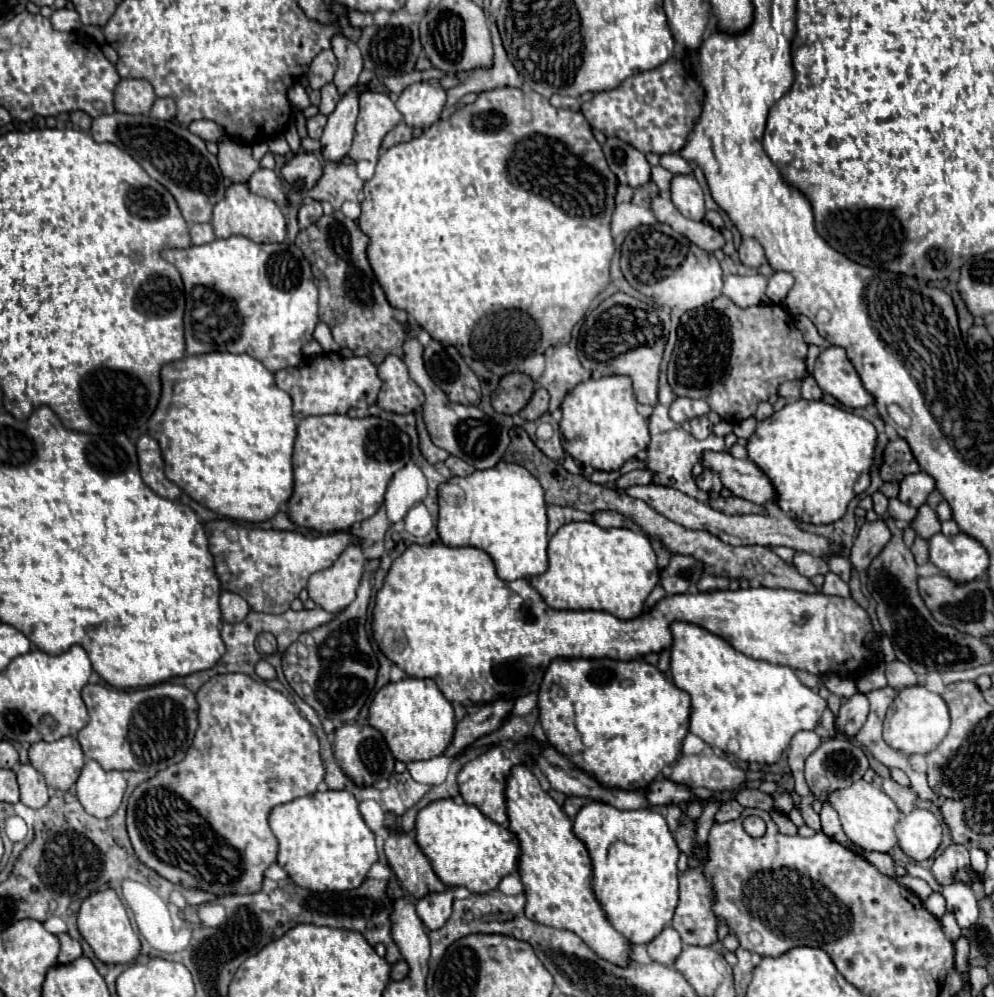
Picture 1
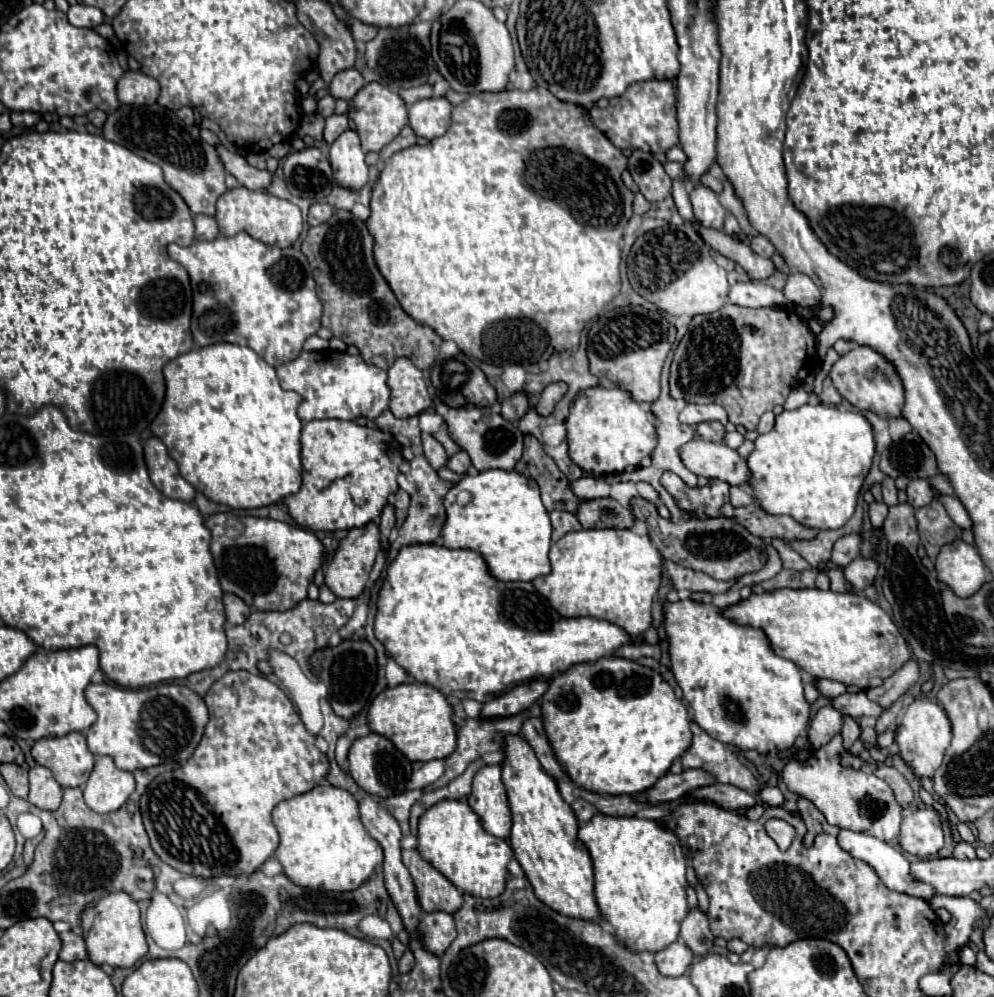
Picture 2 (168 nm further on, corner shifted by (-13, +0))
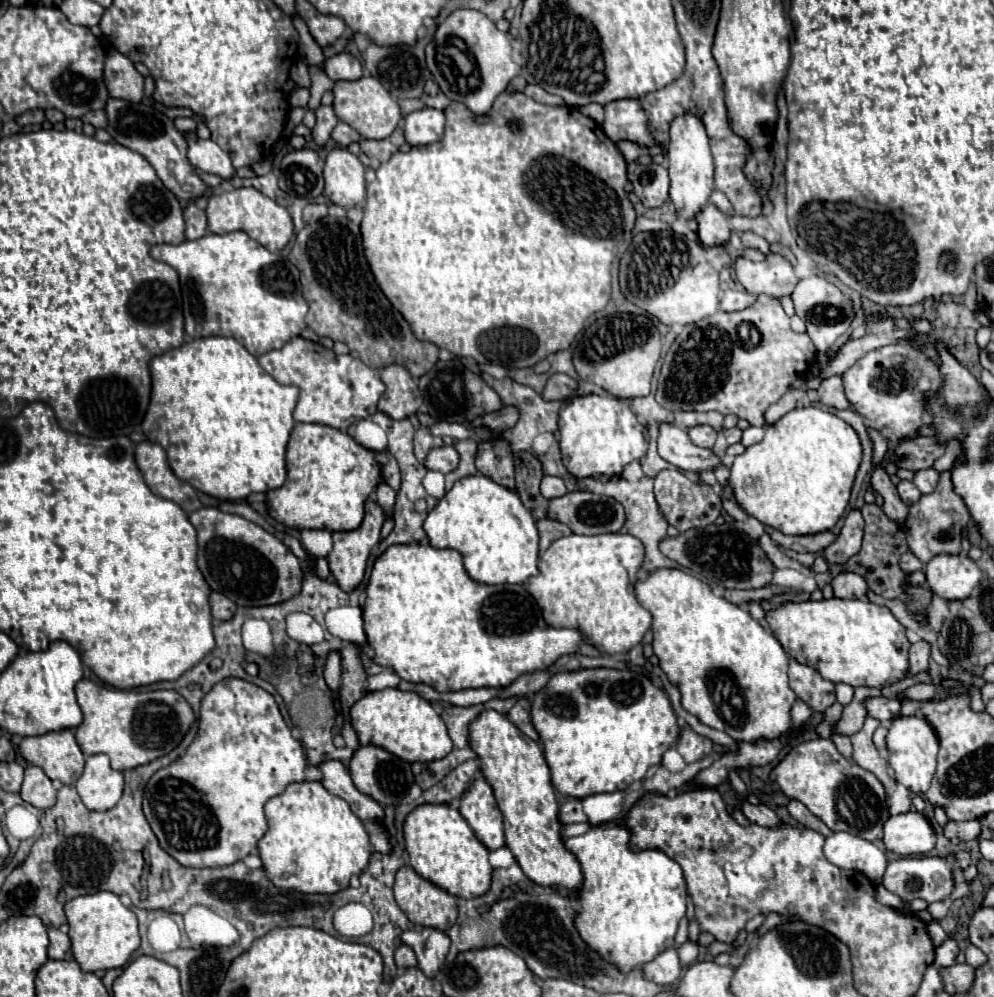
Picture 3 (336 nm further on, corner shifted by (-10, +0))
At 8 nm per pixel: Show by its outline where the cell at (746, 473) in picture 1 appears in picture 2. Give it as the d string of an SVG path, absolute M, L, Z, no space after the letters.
M694 438L682 446L682 464L696 476L720 478L732 486L748 484L748 466L736 450Z

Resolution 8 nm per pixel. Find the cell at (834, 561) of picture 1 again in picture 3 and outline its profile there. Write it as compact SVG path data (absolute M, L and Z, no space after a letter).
M851 510L845 518L845 524L833 544L825 548L825 560L829 564L841 564L847 566L847 560L855 556L861 550L863 540L863 518L859 510Z

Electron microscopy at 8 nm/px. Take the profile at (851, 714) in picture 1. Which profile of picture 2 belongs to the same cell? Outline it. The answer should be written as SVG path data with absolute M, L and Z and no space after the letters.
M910 658L898 672L894 672L894 676L884 680L882 686L870 688L870 690L866 690L866 694L870 700L888 708L892 702L896 702L900 696L904 696L918 682L918 678L920 678L918 660Z

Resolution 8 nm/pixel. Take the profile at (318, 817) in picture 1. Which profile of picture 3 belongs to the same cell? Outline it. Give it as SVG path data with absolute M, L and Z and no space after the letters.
M321 782L289 784L285 792L265 804L269 830L257 850L271 882L307 894L335 894L349 886L351 876L361 874L373 854L369 836L349 804L331 794Z

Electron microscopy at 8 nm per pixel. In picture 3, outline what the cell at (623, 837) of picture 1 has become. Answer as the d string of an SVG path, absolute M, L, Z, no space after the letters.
M589 826L585 834L565 840L565 846L577 856L583 868L583 886L579 890L583 912L575 918L575 926L579 928L583 940L595 948L595 952L607 956L607 960L611 960L617 968L623 968L623 972L651 962L659 952L673 946L677 924L685 916L687 906L687 886L681 866L661 850L633 852L629 848L629 840L631 830L627 826Z

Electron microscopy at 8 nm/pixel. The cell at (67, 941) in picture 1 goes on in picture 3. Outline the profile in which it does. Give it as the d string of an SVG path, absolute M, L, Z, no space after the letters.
M49 928L49 958L53 960L73 960L71 938L59 928Z

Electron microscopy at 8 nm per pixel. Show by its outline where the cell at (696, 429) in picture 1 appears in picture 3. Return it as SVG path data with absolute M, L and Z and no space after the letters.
M695 426L689 430L689 438L701 448L713 448L717 440L717 430L713 426Z

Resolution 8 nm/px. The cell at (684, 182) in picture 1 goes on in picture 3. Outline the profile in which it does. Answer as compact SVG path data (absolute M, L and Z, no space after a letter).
M707 204L705 208L701 208L695 216L697 224L699 224L699 238L705 246L715 246L715 244L725 244L729 240L729 222L727 216L715 206L715 204Z

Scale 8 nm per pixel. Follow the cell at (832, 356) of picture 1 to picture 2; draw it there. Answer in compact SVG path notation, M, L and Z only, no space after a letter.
M856 346L846 356L840 356L840 360L830 370L830 378L838 388L838 392L842 394L842 398L846 398L858 410L870 410L886 418L902 416L902 406L904 406L902 380L896 374L894 364L888 358L884 358L880 352L872 350L870 346Z

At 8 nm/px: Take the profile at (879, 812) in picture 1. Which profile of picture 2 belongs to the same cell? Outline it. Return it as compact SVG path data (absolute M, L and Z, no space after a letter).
M836 734L826 746L812 750L806 762L788 762L782 770L784 784L790 792L810 800L832 826L864 832L884 842L896 840L902 822L902 808L896 802L892 788L870 772L860 772L850 766L844 766L840 762L842 750L842 736Z

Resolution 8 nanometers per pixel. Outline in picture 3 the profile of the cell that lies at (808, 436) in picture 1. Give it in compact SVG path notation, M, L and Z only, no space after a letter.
M817 406L793 408L777 424L765 428L765 438L759 444L749 446L735 458L731 466L731 486L735 488L739 506L759 522L773 526L783 534L815 534L831 530L843 516L861 458L861 440L853 426L849 426L845 420Z

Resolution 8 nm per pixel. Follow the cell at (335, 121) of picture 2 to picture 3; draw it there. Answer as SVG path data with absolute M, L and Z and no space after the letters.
M337 122L337 126L333 128L333 132L331 132L331 138L339 144L339 146L349 146L351 142L359 142L361 140L361 136L349 126L349 124L345 124L345 122Z

